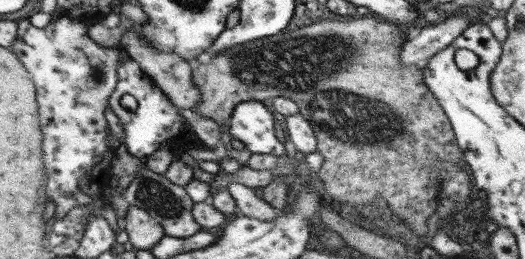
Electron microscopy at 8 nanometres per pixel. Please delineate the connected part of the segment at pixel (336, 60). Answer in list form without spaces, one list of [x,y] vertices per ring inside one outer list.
[[[354,16],[351,20],[322,20],[316,23],[311,23],[308,27],[290,31],[286,37],[284,33],[278,32],[276,35],[262,37],[254,41],[246,41],[240,45],[234,45],[224,52],[220,52],[218,57],[209,58],[207,61],[195,64],[193,70],[193,80],[201,91],[201,99],[195,105],[195,112],[200,115],[209,116],[210,119],[215,119],[221,127],[225,127],[231,117],[231,112],[234,111],[236,104],[243,101],[270,101],[273,97],[283,97],[291,99],[297,105],[297,112],[304,117],[311,125],[315,135],[316,150],[322,155],[323,160],[320,167],[315,171],[318,179],[322,181],[322,187],[329,197],[336,201],[341,206],[351,207],[351,210],[360,211],[362,205],[374,203],[376,199],[386,201],[390,213],[395,215],[400,221],[403,221],[416,235],[426,235],[426,219],[434,213],[438,206],[438,201],[441,199],[440,191],[437,188],[435,180],[435,169],[437,169],[437,161],[447,161],[456,166],[466,168],[466,163],[463,158],[462,150],[458,147],[455,140],[455,133],[452,131],[449,119],[437,103],[437,99],[430,93],[430,90],[423,82],[421,68],[415,65],[403,66],[400,59],[400,50],[406,44],[407,37],[395,27],[394,24],[386,20],[377,20],[376,18],[362,18]]]

